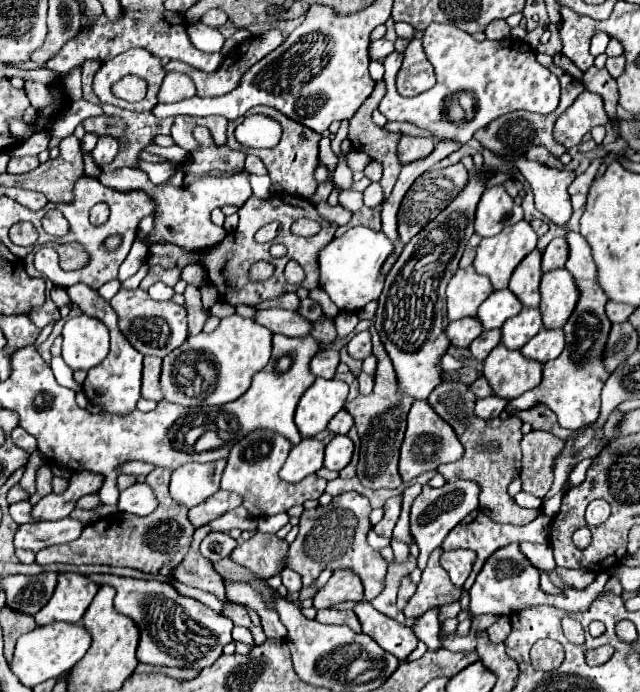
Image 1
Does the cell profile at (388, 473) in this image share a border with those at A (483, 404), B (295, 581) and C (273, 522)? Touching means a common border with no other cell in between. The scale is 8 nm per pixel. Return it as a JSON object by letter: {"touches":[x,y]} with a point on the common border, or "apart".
{"A":"apart","B":"apart","C":"apart"}

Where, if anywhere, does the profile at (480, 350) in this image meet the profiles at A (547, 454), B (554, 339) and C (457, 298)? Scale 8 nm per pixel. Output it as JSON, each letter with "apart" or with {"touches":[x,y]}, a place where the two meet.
{"A":"apart","B":"apart","C":"apart"}

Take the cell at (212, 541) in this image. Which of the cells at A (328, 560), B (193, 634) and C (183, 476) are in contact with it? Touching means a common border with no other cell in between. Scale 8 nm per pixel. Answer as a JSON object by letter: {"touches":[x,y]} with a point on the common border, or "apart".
{"A":"apart","B":"apart","C":"apart"}

